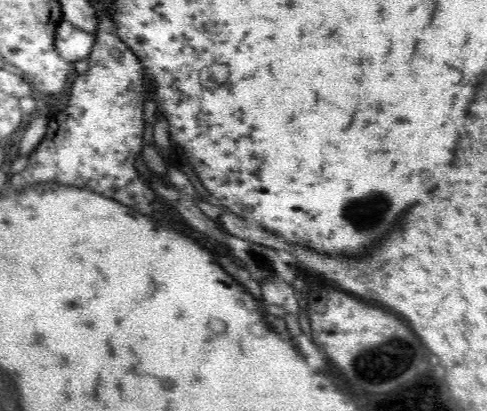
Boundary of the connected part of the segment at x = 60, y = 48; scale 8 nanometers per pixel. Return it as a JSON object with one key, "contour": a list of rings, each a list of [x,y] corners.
{"contour":[[[61,21],[56,28],[54,43],[61,58],[67,62],[87,59],[92,51],[96,35],[92,32],[85,32],[74,24]]]}

